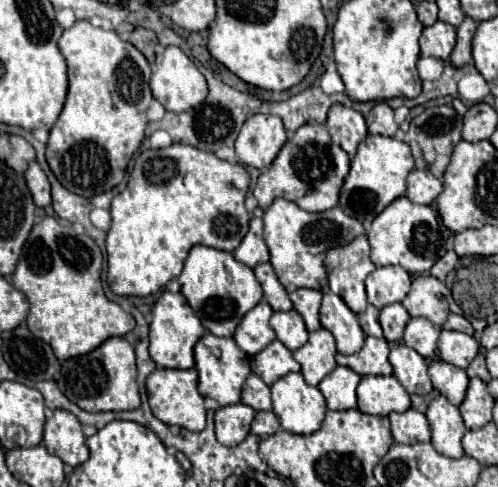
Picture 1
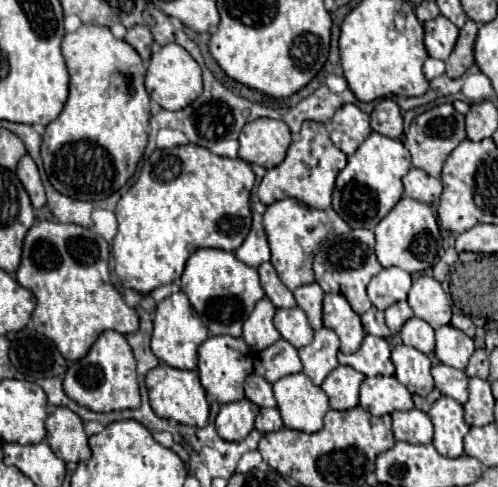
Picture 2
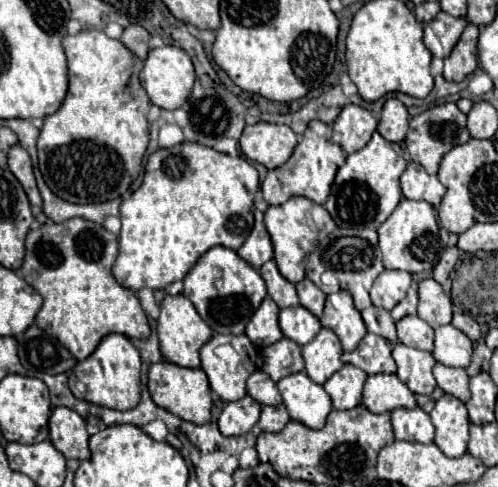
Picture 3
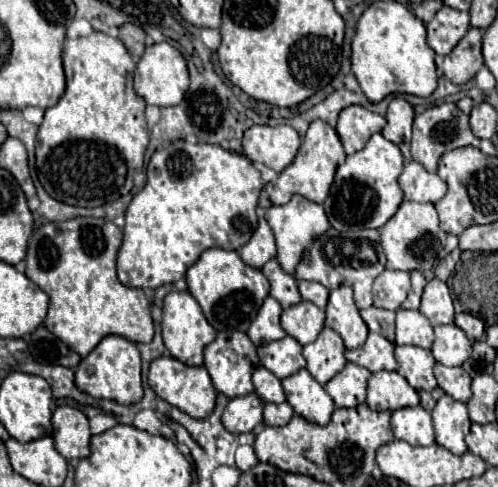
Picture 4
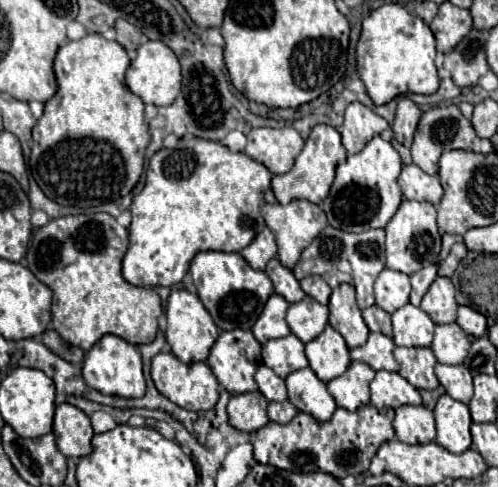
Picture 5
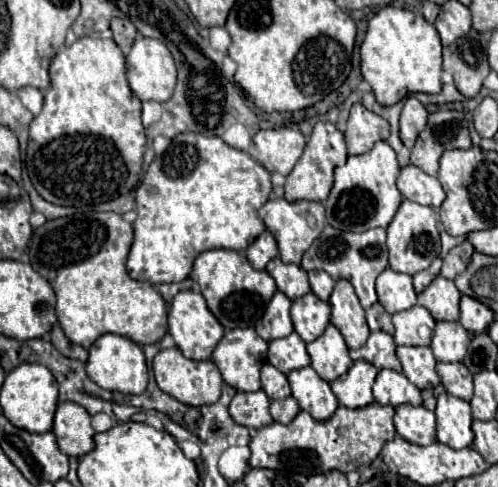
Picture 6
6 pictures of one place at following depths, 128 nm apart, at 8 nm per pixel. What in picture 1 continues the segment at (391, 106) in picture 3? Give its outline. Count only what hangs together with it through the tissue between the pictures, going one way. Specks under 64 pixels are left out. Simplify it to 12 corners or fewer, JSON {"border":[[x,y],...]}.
{"border":[[380,102],[366,116],[370,134],[396,136],[394,110]]}

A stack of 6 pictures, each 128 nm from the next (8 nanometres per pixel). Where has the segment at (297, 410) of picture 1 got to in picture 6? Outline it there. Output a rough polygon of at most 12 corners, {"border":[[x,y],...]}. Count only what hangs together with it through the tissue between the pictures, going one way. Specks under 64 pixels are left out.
{"border":[[310,366],[290,372],[300,408],[316,420],[336,412],[338,398]]}

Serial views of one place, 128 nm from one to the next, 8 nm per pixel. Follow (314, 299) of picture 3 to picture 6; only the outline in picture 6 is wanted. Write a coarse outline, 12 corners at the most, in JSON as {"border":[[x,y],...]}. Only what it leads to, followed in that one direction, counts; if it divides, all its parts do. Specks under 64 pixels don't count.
{"border":[[308,272],[312,292],[328,300],[334,280],[326,272]]}

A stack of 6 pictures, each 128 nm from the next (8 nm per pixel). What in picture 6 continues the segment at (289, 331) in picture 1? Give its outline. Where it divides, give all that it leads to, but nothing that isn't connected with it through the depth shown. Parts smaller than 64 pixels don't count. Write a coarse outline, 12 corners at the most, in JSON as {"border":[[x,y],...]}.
{"border":[[312,292],[292,302],[292,324],[304,342],[330,322],[330,304]]}

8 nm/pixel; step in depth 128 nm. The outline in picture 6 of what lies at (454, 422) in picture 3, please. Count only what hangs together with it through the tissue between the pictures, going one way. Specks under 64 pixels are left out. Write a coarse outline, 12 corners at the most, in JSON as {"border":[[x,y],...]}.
{"border":[[438,396],[438,442],[454,450],[472,446],[466,400]]}

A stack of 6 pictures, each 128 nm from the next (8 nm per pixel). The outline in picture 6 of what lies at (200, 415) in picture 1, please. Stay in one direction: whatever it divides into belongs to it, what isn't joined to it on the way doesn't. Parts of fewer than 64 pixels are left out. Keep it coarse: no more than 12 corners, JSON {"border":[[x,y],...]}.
{"border":[[174,346],[154,356],[160,390],[184,404],[220,398],[212,360],[190,360]]}

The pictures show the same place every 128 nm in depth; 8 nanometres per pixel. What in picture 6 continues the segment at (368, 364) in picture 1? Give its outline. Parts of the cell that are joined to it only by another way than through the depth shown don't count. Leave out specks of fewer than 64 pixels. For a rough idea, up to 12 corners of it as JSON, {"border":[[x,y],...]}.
{"border":[[372,332],[352,360],[366,360],[378,370],[402,372],[392,336]]}

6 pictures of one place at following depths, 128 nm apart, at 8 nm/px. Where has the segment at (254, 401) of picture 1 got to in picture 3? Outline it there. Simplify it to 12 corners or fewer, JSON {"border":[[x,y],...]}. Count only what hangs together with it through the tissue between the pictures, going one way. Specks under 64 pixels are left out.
{"border":[[262,370],[248,378],[248,394],[256,402],[278,406],[276,384]]}

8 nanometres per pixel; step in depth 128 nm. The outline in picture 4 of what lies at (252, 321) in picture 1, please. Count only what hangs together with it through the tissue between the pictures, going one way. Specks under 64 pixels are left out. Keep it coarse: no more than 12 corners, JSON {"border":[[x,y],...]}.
{"border":[[268,296],[248,328],[250,340],[264,342],[286,336],[282,306]]}

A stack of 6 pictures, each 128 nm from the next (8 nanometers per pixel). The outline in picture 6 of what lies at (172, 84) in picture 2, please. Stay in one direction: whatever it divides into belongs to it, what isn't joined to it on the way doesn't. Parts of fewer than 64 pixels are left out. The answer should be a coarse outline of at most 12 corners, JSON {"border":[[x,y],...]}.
{"border":[[138,38],[126,56],[130,90],[166,102],[176,86],[170,50]]}

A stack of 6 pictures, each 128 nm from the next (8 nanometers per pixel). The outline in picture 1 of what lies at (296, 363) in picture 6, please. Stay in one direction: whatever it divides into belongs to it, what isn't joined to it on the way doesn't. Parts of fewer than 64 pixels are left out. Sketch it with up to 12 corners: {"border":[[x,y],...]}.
{"border":[[280,340],[252,356],[252,372],[272,386],[290,372],[300,372]]}

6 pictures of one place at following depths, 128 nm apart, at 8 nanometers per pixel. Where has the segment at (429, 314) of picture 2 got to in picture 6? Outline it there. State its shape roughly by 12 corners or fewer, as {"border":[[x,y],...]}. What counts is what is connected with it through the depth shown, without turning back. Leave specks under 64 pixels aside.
{"border":[[438,276],[418,304],[434,320],[460,318],[460,292]]}

